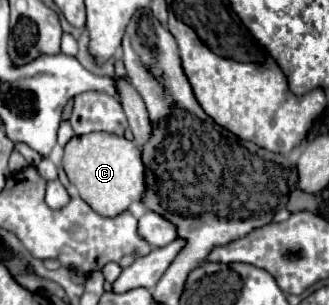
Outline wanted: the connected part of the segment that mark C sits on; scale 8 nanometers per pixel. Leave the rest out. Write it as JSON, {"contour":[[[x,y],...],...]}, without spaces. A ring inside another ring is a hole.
{"contour":[[[109,132],[73,136],[65,146],[63,168],[69,182],[77,188],[79,196],[97,214],[103,214],[107,218],[115,218],[115,214],[127,210],[131,202],[141,202],[147,190],[141,148],[125,136],[115,136]]]}

